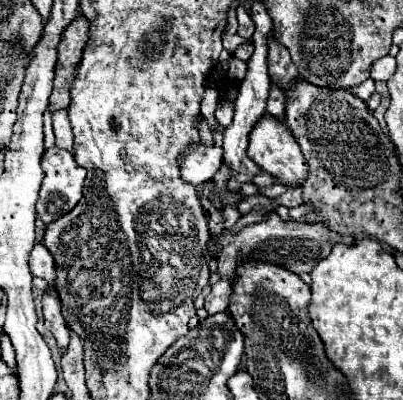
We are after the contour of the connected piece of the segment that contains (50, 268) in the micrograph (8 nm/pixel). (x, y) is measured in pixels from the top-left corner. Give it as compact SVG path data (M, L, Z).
M43 243L33 245L33 249L29 253L29 267L31 267L33 275L47 279L51 283L51 287L53 287L55 263L53 263L53 257L51 257L51 253L47 251L47 247Z

